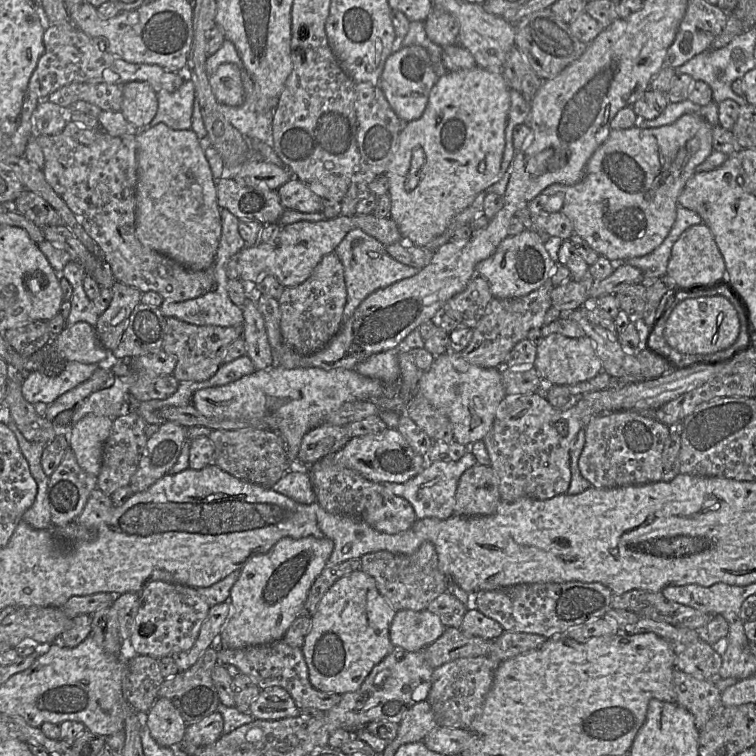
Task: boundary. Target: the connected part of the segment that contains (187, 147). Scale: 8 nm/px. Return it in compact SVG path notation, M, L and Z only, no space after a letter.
M163 123L136 135L137 184L135 200L135 235L146 248L161 253L191 271L209 268L216 257L222 224L217 200L216 181L192 130L173 130Z

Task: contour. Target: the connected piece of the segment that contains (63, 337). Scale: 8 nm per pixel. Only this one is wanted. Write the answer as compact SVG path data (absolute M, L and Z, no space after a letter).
M87 322L66 326L50 343L67 361L97 364L107 362L110 357L109 351L101 345L95 328Z

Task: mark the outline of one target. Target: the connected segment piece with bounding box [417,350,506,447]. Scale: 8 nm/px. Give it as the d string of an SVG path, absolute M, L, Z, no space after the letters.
M450 351L434 358L432 366L422 372L417 392L451 422L454 440L470 446L483 440L492 428L496 409L506 396L502 377L503 368L481 368L470 365L466 372L457 371L451 364Z

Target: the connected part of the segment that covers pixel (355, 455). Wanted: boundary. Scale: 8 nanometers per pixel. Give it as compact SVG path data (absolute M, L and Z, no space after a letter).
M390 428L380 434L350 438L343 448L332 454L332 458L335 464L381 484L404 483L419 474L427 464L427 459L416 453L397 429Z

